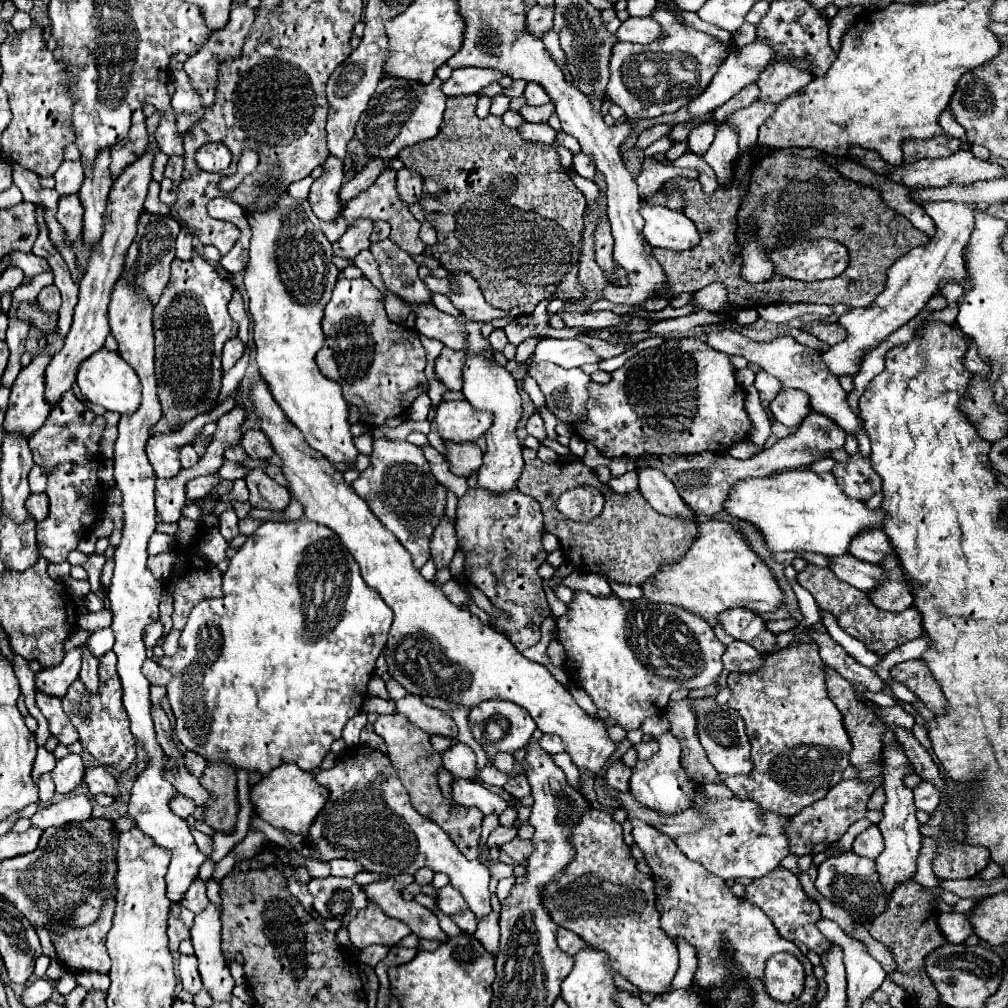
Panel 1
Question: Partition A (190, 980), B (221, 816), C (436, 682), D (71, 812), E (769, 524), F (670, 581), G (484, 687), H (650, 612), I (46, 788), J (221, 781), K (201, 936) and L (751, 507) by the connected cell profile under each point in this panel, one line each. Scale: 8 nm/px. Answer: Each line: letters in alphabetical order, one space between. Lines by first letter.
A
B J
C G
D
E L
F
H
I
K

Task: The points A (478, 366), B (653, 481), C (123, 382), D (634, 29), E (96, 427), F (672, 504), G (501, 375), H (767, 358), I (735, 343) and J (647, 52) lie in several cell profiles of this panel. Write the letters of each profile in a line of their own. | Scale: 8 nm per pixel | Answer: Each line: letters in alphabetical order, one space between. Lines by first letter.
A G
B F
C
D
E
H I
J

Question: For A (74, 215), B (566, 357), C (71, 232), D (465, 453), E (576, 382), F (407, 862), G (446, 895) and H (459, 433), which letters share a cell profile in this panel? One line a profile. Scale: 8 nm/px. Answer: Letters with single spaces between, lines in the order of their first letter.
A C
B
D
E
F
G
H

